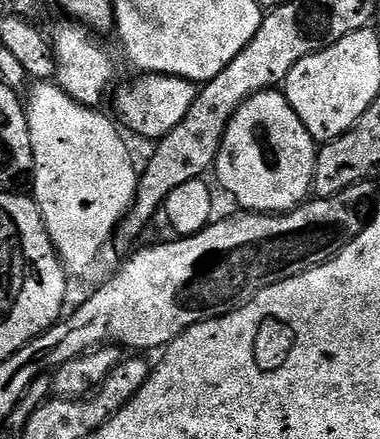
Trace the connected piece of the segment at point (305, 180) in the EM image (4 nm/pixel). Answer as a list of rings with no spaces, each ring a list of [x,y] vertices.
[[[267,90],[250,96],[238,107],[234,117],[228,122],[218,159],[213,171],[218,172],[222,188],[235,200],[239,209],[247,212],[268,212],[277,214],[290,212],[300,204],[305,204],[314,187],[314,157],[316,141],[300,122],[300,114],[292,110],[285,91]]]

